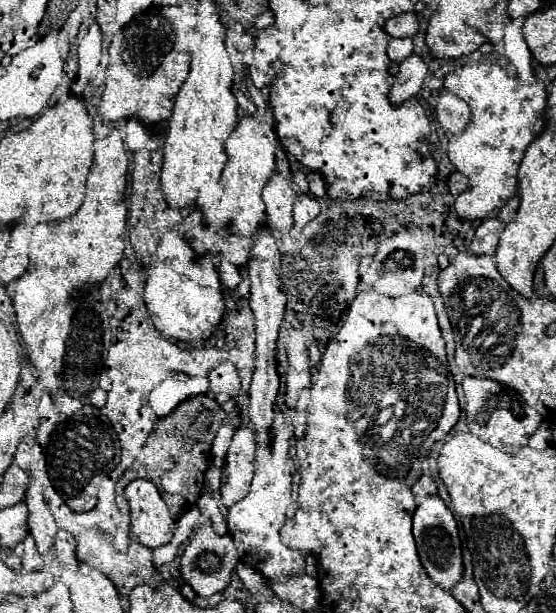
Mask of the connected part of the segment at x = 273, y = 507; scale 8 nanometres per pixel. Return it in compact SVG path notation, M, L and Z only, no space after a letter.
M284 425L276 433L268 437L268 461L266 465L258 467L252 487L248 495L240 501L236 501L228 509L228 533L236 541L236 547L240 551L240 561L252 565L256 571L260 571L268 579L284 579L294 573L304 571L304 553L298 549L288 549L280 537L278 531L284 525L286 519L286 507L290 505L290 427Z

